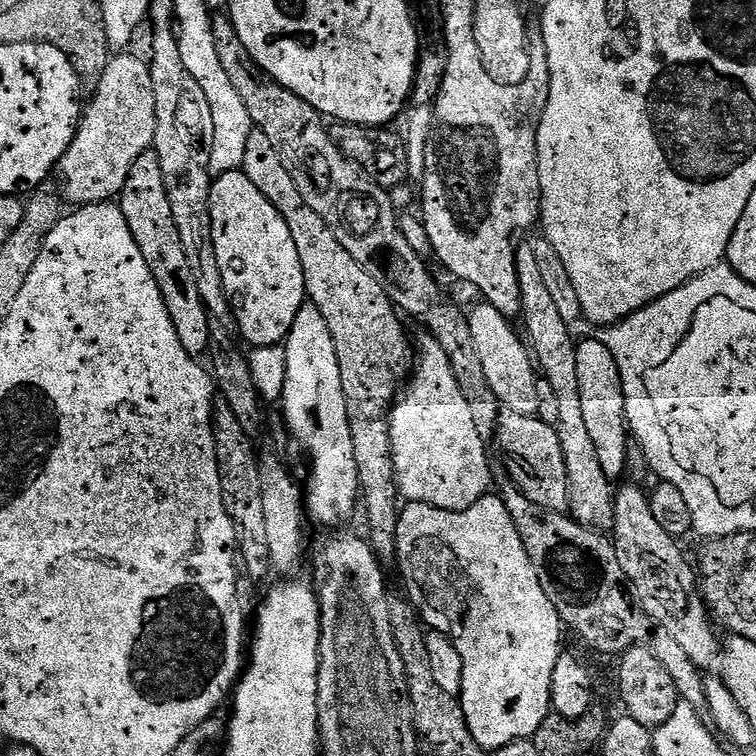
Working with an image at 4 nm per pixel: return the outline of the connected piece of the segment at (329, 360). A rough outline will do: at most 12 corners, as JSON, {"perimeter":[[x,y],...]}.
{"perimeter":[[305,302],[283,349],[284,420],[312,473],[306,512],[358,512],[338,354]]}

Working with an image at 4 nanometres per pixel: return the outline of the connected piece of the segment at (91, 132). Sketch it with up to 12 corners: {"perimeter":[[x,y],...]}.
{"perimeter":[[116,54],[58,165],[69,205],[119,197],[154,142],[147,63]]}

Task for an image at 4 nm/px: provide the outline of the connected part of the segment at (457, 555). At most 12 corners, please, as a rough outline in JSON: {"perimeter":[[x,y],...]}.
{"perimeter":[[489,494],[405,503],[395,567],[462,658],[485,750],[550,715],[562,651],[546,598]]}

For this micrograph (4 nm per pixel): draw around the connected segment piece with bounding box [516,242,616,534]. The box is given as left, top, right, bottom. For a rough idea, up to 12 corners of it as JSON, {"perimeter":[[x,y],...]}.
{"perimeter":[[517,243],[522,332],[558,397],[567,515],[611,533],[616,488],[582,415],[577,337]]}

